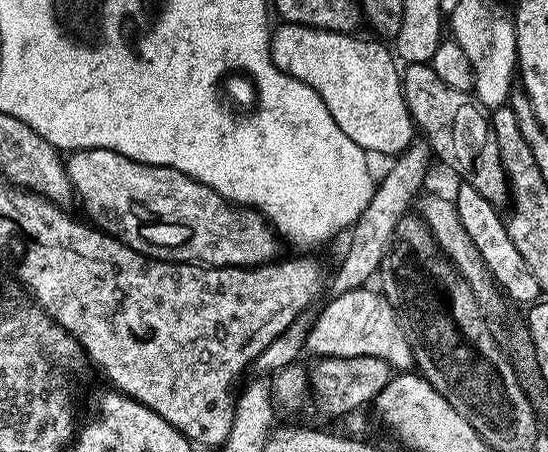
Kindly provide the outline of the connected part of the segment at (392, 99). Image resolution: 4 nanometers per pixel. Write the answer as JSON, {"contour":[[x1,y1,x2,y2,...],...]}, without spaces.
{"contour":[[282,23,271,32,270,56,281,72,288,73,314,92,328,109,331,122,337,125,338,131,344,133,354,146,366,153,372,151,394,157,407,149,416,135,413,119,403,101,400,67,395,54,385,42,358,37,347,32,320,30,299,23]]}

